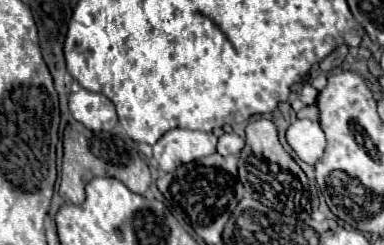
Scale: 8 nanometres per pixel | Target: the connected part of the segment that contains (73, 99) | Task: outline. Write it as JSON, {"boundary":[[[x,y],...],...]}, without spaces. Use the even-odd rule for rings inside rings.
{"boundary":[[[86,89],[70,95],[70,113],[76,121],[86,125],[86,129],[94,131],[110,131],[118,121],[112,101],[102,93]]]}

